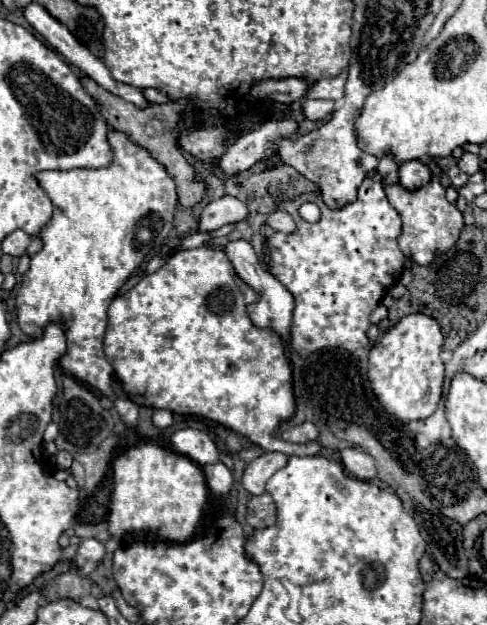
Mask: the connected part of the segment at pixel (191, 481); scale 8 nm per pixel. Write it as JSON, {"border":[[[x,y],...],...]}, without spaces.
{"border":[[[145,442],[120,451],[112,461],[114,469],[114,491],[112,509],[108,513],[108,531],[114,537],[124,533],[152,533],[162,541],[188,541],[206,507],[208,487],[202,469],[172,453],[170,449]]]}

